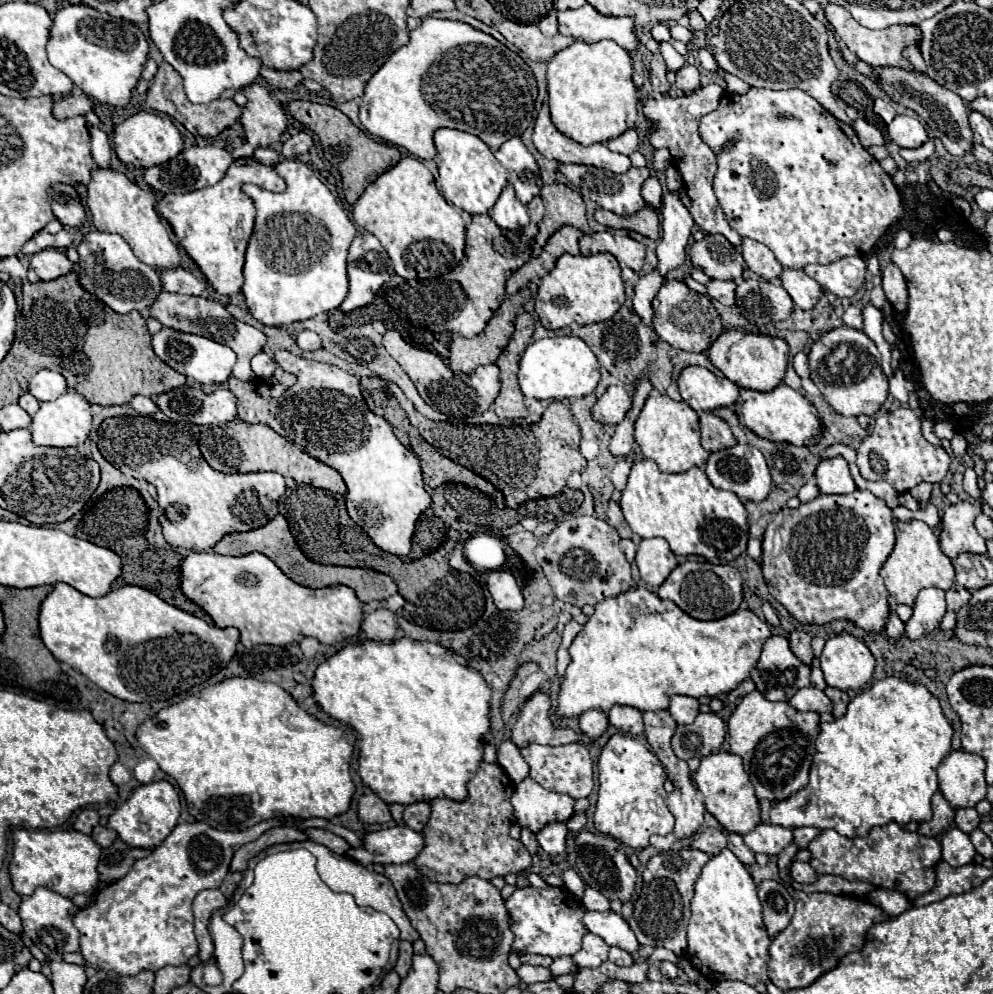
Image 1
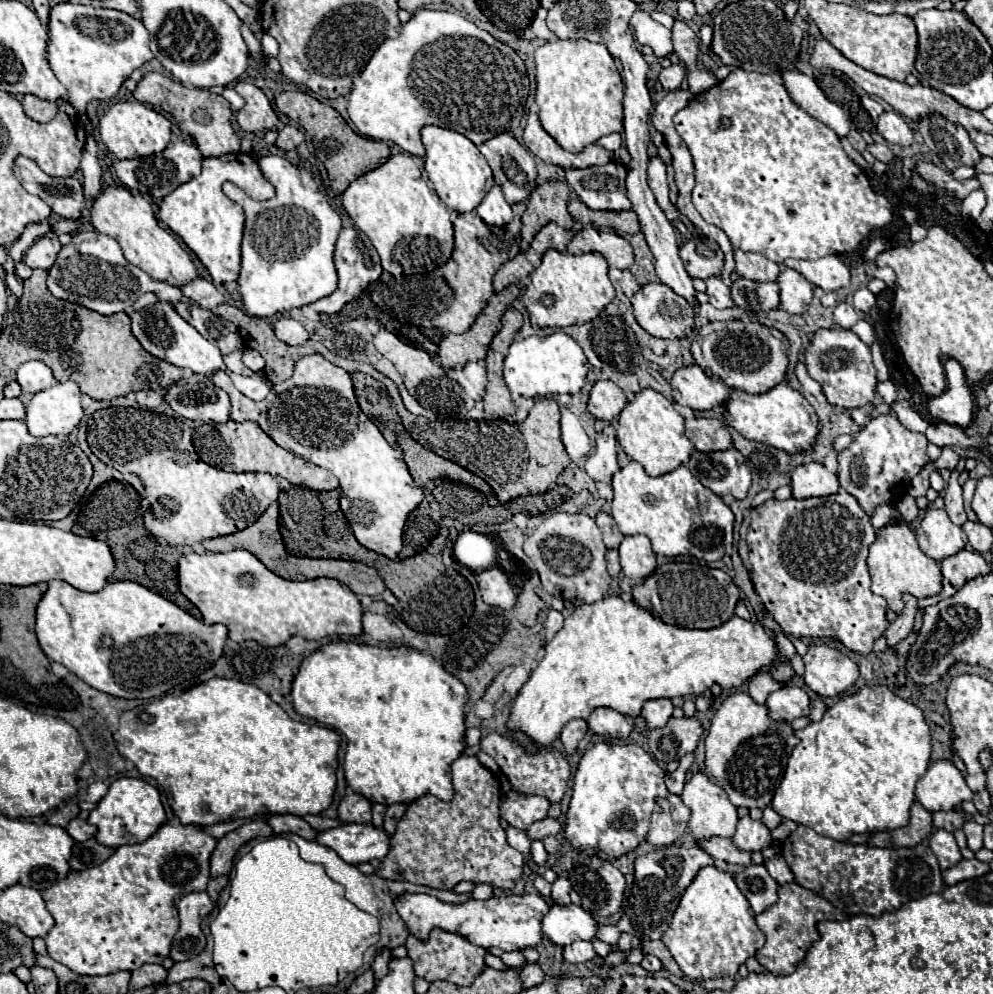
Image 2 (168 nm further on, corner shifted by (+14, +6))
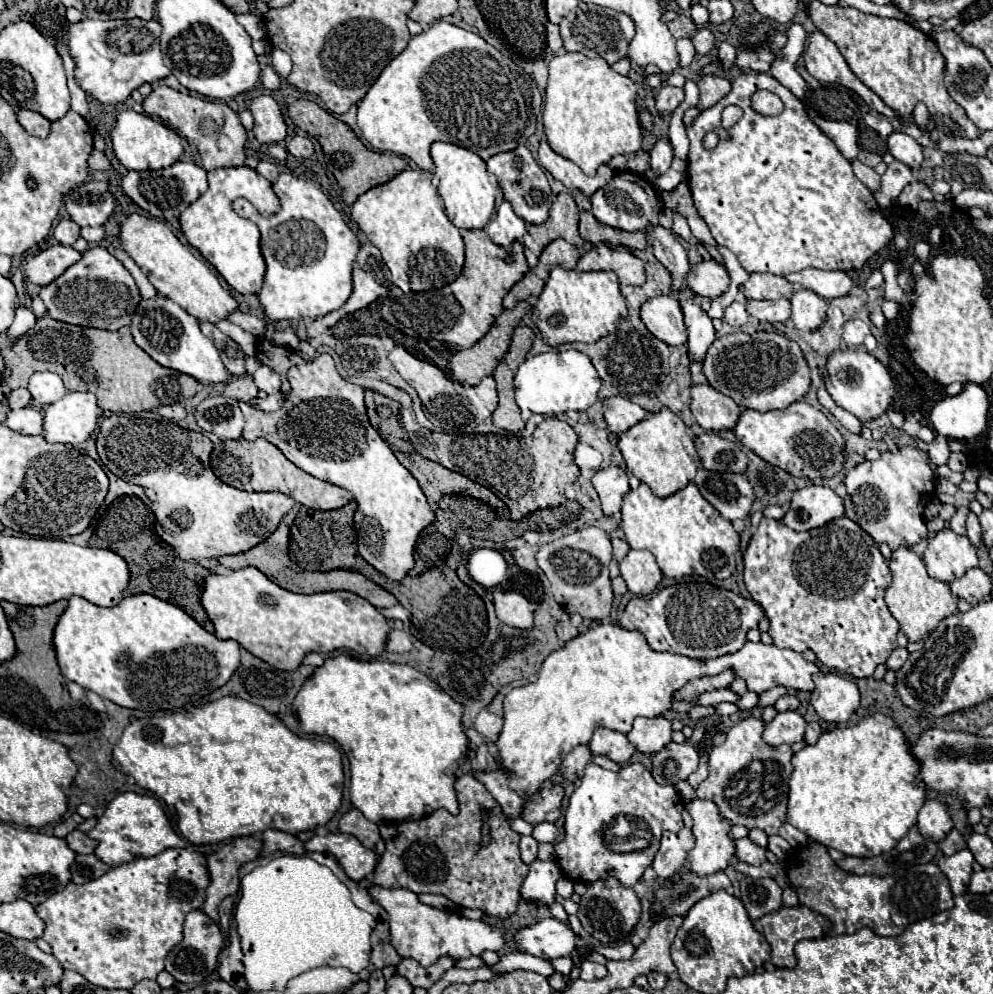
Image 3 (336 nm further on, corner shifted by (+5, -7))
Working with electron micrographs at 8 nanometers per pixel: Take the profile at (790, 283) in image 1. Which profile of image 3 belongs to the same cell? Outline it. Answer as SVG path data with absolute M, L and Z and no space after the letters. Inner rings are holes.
M799 289L791 297L791 321L799 331L813 331L825 321L827 301L809 289Z

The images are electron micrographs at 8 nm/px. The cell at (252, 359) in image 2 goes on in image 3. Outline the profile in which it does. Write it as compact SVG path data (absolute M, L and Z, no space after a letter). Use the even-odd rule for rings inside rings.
M261 365L257 371L255 371L255 383L257 383L257 387L261 389L261 391L265 391L265 393L277 393L279 389L281 389L281 379L279 379L279 375L271 369L271 367L267 367L267 365Z

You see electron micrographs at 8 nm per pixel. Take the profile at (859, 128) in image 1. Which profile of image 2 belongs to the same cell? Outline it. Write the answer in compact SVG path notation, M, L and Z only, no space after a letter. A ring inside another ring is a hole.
M870 144L870 146L868 146L868 150L872 152L872 156L874 156L876 160L880 160L880 162L884 162L884 164L890 164L890 162L894 160L894 154L892 154L892 150L890 150L888 146L884 146L884 144Z

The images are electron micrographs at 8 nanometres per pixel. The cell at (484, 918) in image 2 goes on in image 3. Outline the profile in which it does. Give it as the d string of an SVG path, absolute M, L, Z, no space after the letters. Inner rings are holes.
M371 887L373 899L389 913L391 943L403 957L411 957L423 967L433 965L439 957L451 955L455 959L481 955L483 951L501 951L505 945L505 927L493 925L485 919L467 919L455 911L435 909L419 901L419 895L409 889L383 889Z

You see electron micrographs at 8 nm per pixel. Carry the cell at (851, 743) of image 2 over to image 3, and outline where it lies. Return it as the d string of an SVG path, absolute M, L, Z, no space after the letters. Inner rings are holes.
M871 713L851 727L837 727L825 731L815 745L805 745L793 755L793 775L789 781L789 809L787 821L807 837L833 847L851 857L881 855L891 851L909 827L917 823L917 813L925 803L925 783L915 785L921 773L921 763L911 753L911 745L903 729L891 715Z

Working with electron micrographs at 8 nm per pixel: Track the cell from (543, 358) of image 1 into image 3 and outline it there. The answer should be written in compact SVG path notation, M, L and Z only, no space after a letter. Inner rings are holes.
M567 349L527 357L515 375L515 401L521 409L539 415L557 415L565 411L585 411L597 401L599 375L587 355Z

